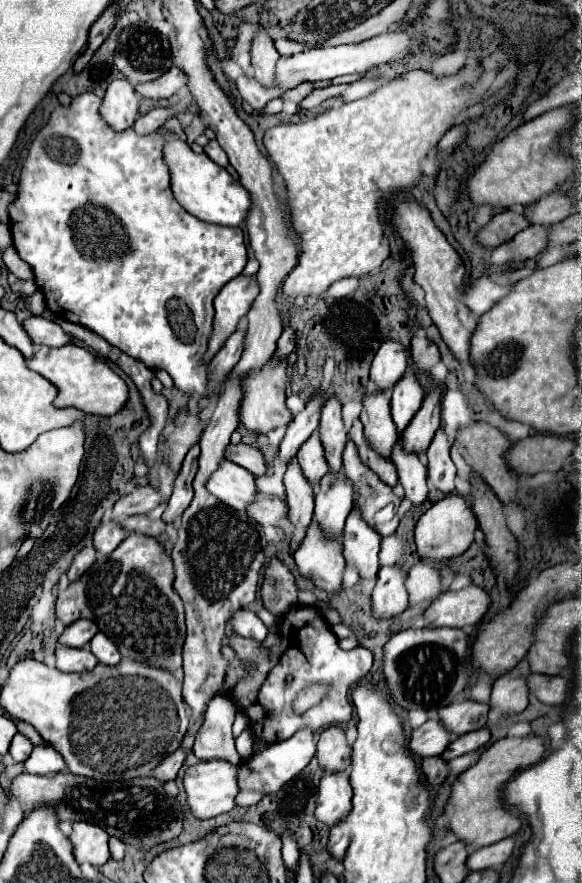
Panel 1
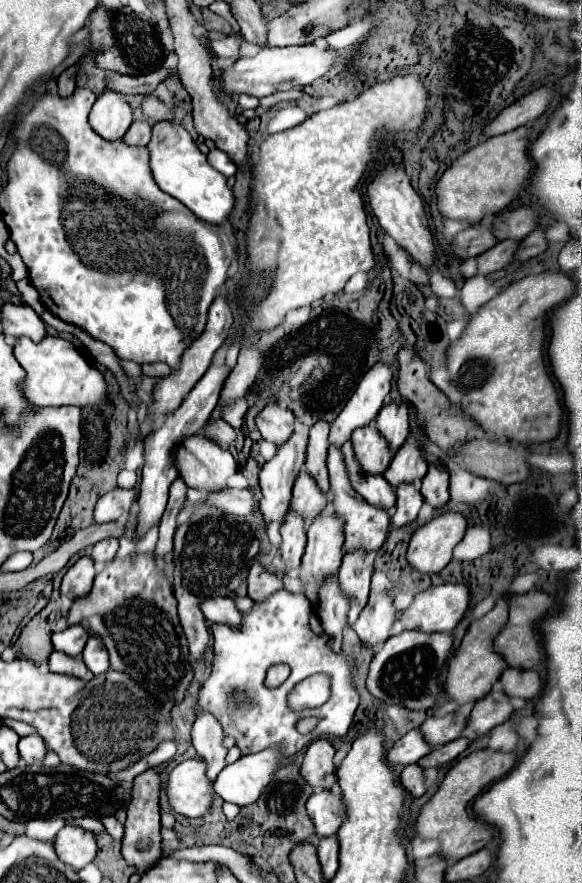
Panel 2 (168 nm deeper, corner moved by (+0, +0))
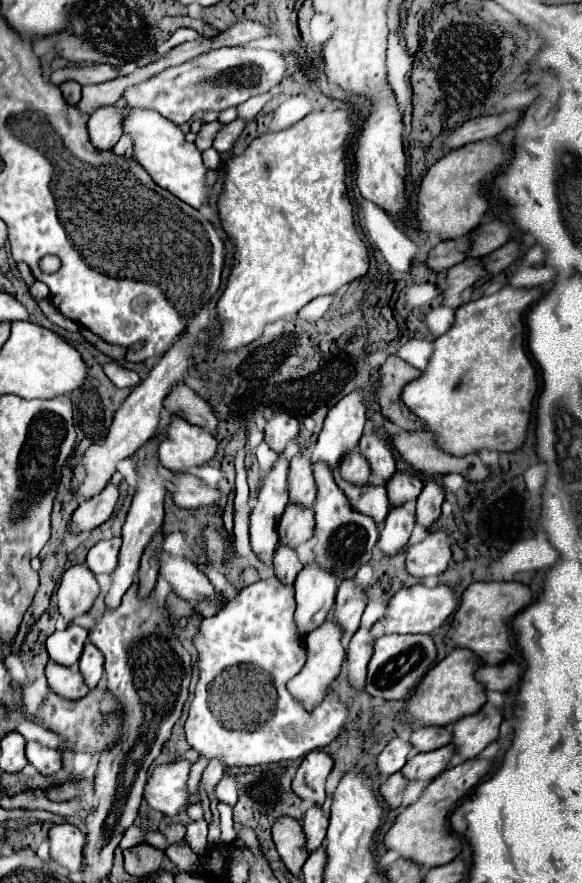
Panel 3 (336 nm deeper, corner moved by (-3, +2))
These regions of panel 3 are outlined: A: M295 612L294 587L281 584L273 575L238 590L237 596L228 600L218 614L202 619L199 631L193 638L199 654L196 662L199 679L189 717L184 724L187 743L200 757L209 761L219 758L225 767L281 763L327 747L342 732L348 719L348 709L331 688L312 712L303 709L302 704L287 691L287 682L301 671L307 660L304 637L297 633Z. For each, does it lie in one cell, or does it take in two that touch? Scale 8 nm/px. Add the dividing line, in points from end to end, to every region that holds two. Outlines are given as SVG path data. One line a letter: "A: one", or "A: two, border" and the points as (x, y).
A: one

